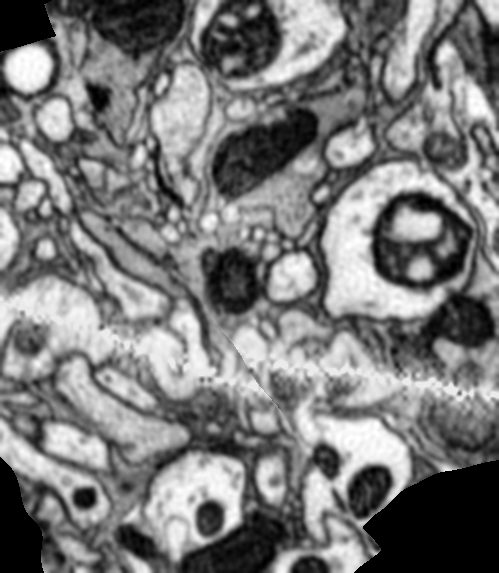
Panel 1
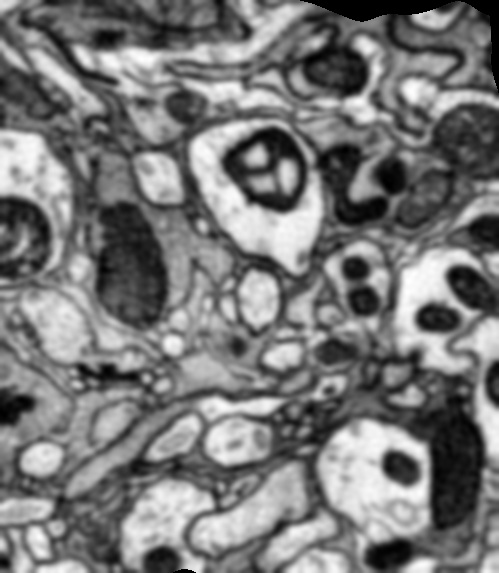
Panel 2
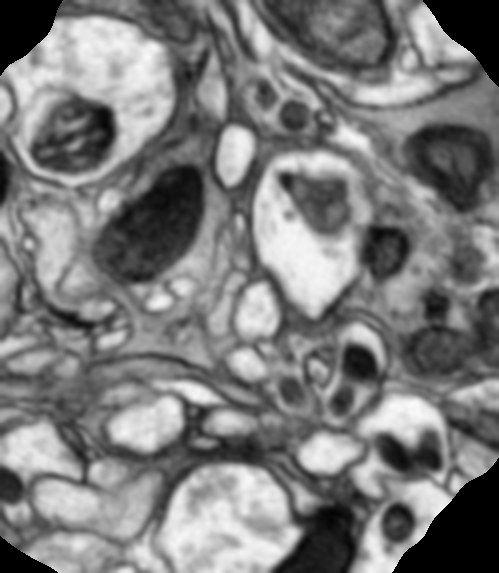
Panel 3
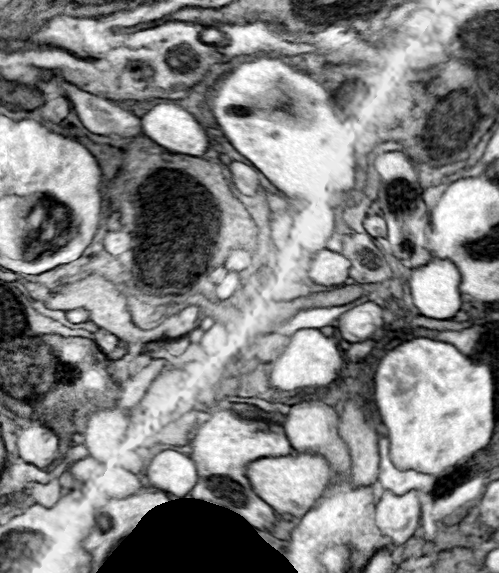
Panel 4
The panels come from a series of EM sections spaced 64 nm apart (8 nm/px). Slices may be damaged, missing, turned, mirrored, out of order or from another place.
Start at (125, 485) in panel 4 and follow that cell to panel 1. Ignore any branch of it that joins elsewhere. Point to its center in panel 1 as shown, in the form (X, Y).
(29, 192)

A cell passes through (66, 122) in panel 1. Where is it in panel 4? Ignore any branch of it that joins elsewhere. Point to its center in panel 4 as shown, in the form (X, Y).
(38, 446)

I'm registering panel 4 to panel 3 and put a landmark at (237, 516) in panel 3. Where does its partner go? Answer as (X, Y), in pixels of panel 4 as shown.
(440, 390)

